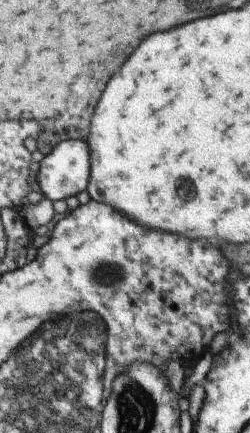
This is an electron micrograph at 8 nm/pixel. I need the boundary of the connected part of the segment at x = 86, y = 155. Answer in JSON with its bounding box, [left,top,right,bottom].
[38,140,90,202]

